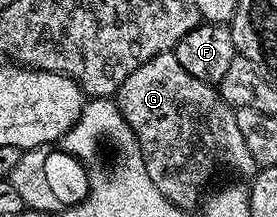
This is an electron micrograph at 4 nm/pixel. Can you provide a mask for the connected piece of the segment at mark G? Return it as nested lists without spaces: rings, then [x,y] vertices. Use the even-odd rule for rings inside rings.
[[[172,52],[156,54],[147,60],[147,64],[135,68],[135,72],[131,72],[131,76],[127,76],[127,80],[123,80],[117,89],[115,101],[121,115],[131,126],[131,132],[135,132],[140,149],[144,146],[247,146],[239,133],[233,107],[222,100],[220,93],[210,83],[195,80],[191,72],[186,72]]]

